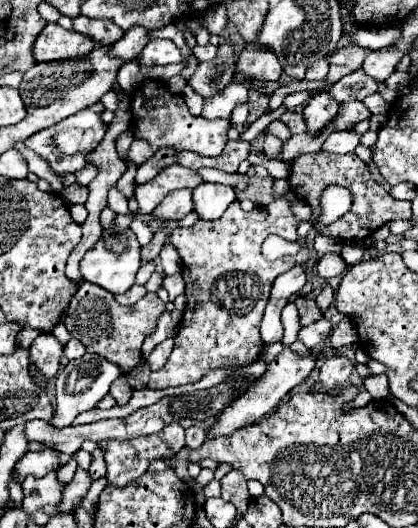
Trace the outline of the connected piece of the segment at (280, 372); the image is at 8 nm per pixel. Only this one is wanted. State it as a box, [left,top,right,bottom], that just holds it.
[207,347,317,441]

